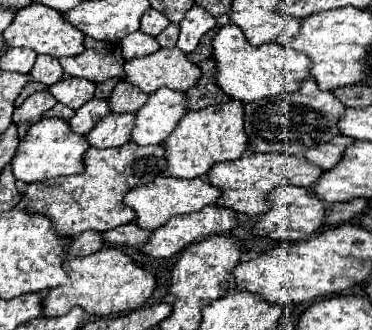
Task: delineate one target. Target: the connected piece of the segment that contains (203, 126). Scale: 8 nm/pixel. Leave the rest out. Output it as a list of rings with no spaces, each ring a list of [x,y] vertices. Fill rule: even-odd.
[[[231,99],[225,105],[213,105],[199,111],[189,111],[177,125],[175,133],[165,141],[165,157],[169,161],[169,175],[193,179],[205,175],[219,161],[241,159],[241,155],[249,155],[249,137],[243,127],[243,103]]]

